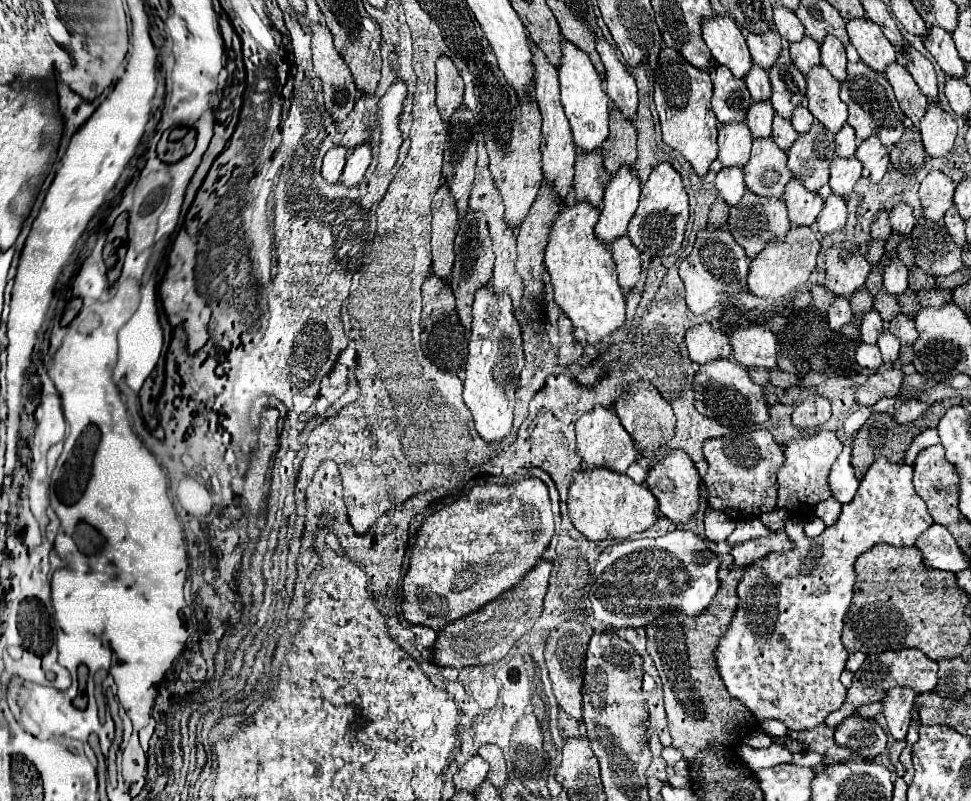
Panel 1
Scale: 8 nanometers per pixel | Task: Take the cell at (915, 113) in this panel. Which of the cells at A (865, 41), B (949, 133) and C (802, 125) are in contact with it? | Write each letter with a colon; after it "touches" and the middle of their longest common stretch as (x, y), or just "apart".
A: touches (888, 66)
B: touches (923, 116)
C: apart

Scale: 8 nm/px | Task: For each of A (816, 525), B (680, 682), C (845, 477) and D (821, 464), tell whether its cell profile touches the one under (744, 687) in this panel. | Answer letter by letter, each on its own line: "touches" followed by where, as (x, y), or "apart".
A: touches (810, 536)
B: touches (717, 647)
C: touches (855, 494)
D: touches (797, 518)

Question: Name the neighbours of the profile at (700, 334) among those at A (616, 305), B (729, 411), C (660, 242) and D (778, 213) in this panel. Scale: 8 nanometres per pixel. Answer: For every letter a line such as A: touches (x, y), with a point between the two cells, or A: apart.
A: apart
B: touches (713, 360)
C: apart
D: apart

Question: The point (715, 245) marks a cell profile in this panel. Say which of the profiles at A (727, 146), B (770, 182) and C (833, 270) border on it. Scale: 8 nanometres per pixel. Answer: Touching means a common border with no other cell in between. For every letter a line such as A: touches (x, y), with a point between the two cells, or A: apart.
A: apart
B: apart
C: apart

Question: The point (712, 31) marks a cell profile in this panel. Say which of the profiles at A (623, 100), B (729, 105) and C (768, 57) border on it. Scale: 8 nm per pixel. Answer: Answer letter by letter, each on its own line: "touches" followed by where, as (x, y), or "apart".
A: apart
B: touches (730, 71)
C: touches (749, 49)

